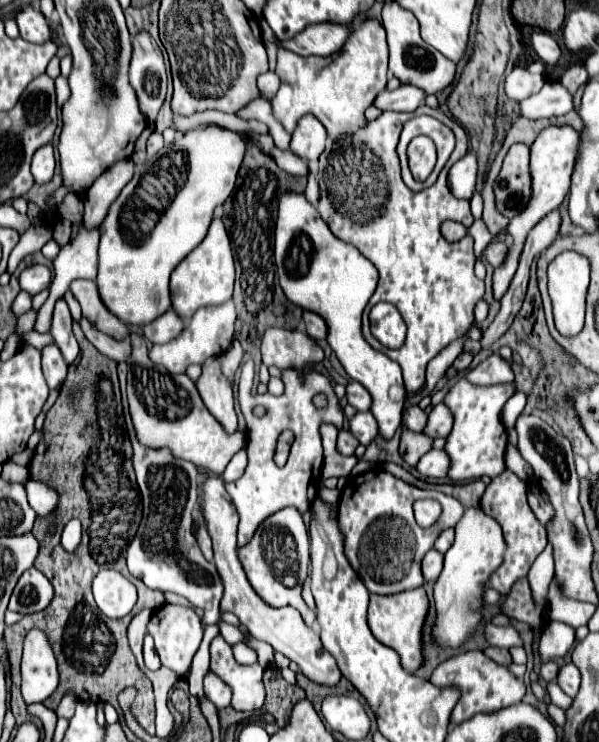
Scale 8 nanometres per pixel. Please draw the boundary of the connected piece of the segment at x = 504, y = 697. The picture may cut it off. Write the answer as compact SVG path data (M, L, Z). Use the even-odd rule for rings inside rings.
M464 651L458 653L450 659L446 659L444 663L440 663L430 681L438 687L460 687L462 697L458 701L458 705L452 711L452 725L458 725L462 721L466 721L468 717L474 717L476 713L494 713L498 709L510 707L514 703L520 703L524 693L526 693L526 685L522 681L518 681L508 667L502 667L498 663L494 663L490 657L486 657L482 651Z

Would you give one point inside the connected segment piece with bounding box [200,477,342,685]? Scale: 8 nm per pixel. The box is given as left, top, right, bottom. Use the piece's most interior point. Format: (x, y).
(284, 628)

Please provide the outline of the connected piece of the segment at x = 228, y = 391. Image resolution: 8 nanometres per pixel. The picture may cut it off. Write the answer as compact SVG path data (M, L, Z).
M218 357L206 361L202 367L202 375L196 383L204 405L216 417L216 421L224 427L226 433L236 433L236 411L234 411L234 395L232 383L220 373Z

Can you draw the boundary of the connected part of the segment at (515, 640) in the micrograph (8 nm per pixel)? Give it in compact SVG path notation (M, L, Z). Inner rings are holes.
M492 623L484 625L484 637L492 647L500 647L500 649L512 649L512 647L520 647L524 645L518 631L510 625L506 627L498 627Z

